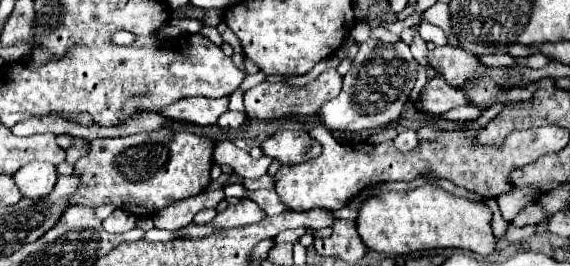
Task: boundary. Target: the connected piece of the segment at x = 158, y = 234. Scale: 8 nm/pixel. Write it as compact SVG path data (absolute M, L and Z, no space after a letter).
M152 228L151 230L145 233L145 236L143 239L149 242L154 242L154 241L167 242L167 241L176 239L176 237L177 237L176 232L171 232L167 234L166 230Z

